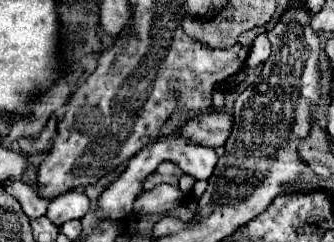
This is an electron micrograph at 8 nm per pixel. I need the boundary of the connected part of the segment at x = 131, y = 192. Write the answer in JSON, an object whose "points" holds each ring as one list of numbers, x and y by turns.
{"points":[[179,130,171,132,169,136,163,136,159,140,155,140,153,144,145,146,143,150,139,150,127,164,127,168,123,170,123,174,109,184,109,188,105,188,99,196,99,206,97,210,101,210,107,218,119,220,119,216,127,216,133,208,135,196,137,192,141,192,141,182,161,164,161,162,173,162,175,166,179,166,183,170,183,174,191,174,195,180,207,180,213,174,213,168,217,164,217,154,213,148,209,146,201,146,201,144,191,144]]}

